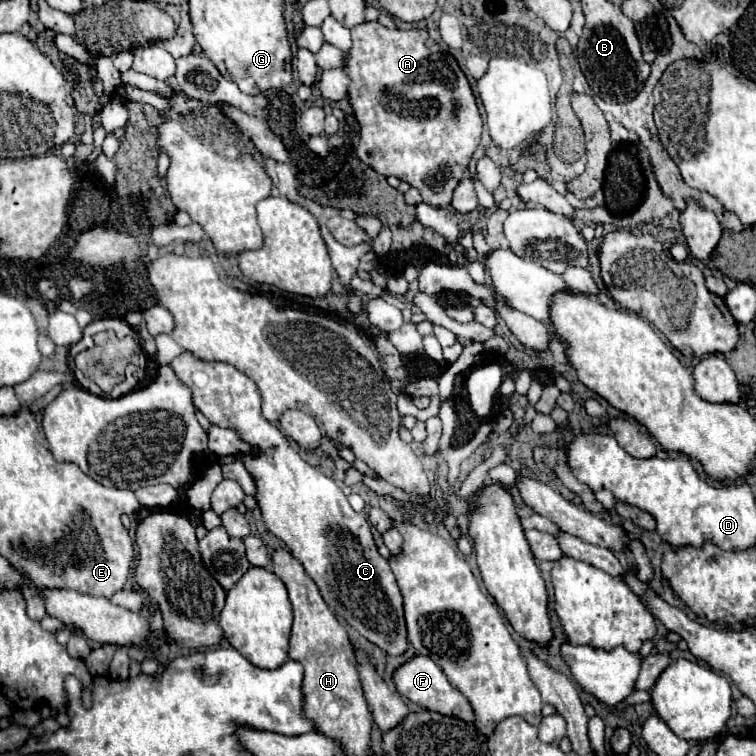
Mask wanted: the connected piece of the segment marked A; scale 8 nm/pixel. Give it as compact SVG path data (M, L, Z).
M365 22L353 28L351 34L353 48L349 54L343 54L339 48L325 42L315 58L321 70L347 64L351 76L349 98L361 126L361 140L357 146L359 160L383 176L395 176L417 188L425 204L441 208L449 206L451 194L463 178L483 130L483 120L467 76L457 60L447 50L441 50L425 30L389 30L379 22Z

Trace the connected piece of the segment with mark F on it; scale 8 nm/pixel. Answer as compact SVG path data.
M415 656L411 658L407 664L403 664L395 674L393 674L393 682L399 690L401 696L409 698L411 702L431 710L431 712L439 712L445 716L457 716L465 722L475 722L475 712L469 704L469 700L447 680L445 672L429 658L429 656Z

